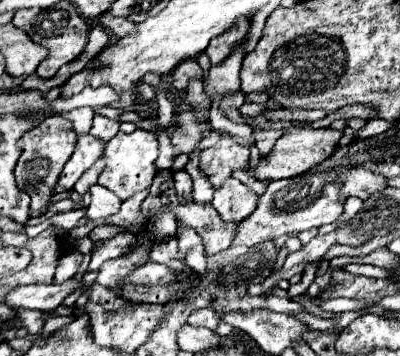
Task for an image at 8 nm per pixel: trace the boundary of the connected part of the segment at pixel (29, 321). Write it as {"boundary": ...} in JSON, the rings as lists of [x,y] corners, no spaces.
{"boundary":[[[19,309],[16,316],[23,320],[23,326],[29,330],[29,334],[41,334],[43,332],[44,319],[42,312]]]}

